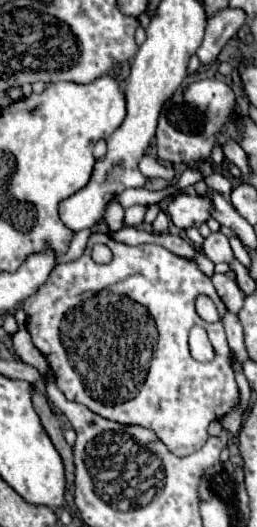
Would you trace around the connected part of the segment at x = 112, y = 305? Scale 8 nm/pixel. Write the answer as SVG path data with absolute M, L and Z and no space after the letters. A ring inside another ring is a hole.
M95 232L89 236L81 258L59 264L37 294L23 302L23 310L27 312L25 328L31 334L35 348L47 358L51 370L55 372L55 382L67 400L79 402L91 412L119 424L147 426L159 434L161 442L173 454L187 456L207 442L209 422L223 418L237 406L239 400L223 322L219 320L209 324L199 318L193 308L193 298L199 294L213 298L219 316L227 312L223 300L215 292L215 286L211 284L211 278L199 270L195 260L177 256L159 244L127 246L115 242L109 234ZM97 242L111 248L113 260L109 264L95 264L91 260L91 248ZM193 326L203 326L207 330L215 350L215 358L211 362L197 362L189 356L187 338Z

